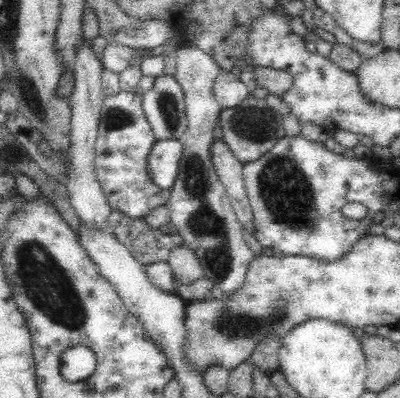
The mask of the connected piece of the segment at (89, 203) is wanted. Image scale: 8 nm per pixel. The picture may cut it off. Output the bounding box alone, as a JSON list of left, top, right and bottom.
[65,39,112,231]

